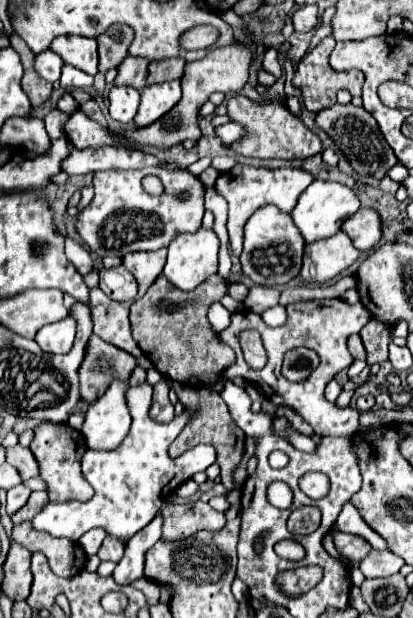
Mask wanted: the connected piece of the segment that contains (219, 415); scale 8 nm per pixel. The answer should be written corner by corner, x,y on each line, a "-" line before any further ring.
169,382
171,388
177,392
177,398
183,402
183,406
191,406
191,410
199,410
199,416
195,416
185,428
183,432
173,440
173,444
169,446
169,456
177,458
189,448
197,446
197,442
205,442
205,444
213,444
217,450
217,464
221,466
221,484
231,492
231,490
239,490
241,486
235,482
233,472
239,466
239,462
243,460
245,454
245,434
243,430
239,430
239,426
235,424
235,420
231,418
227,404
223,402
223,398
215,392
209,390
197,390
179,382

